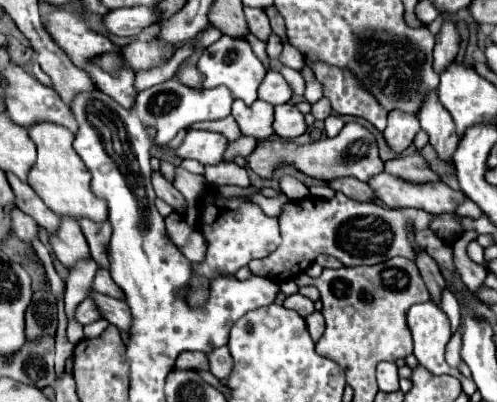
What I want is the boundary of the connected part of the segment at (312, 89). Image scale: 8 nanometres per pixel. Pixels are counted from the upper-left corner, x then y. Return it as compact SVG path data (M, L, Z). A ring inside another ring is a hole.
M307 66L301 70L301 74L303 74L305 82L307 82L307 88L305 88L305 94L303 96L305 96L305 100L309 104L315 104L317 100L323 98L323 86L321 86L321 82L313 76L313 72Z

